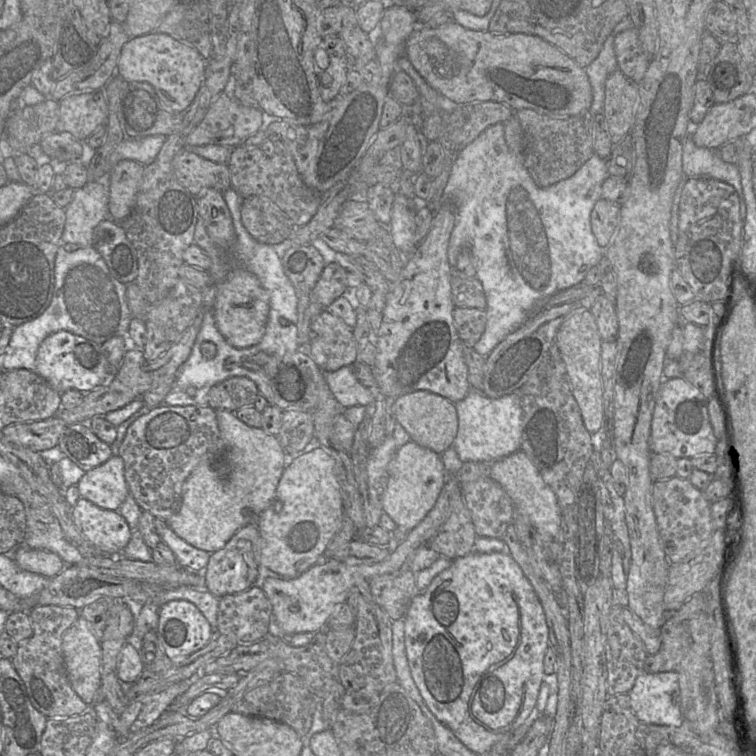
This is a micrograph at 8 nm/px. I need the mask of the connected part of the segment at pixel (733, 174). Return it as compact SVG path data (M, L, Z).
M690 136L683 140L683 174L687 177L712 177L734 187L740 200L740 215L745 221L746 205L736 165L723 161L716 149L697 147Z

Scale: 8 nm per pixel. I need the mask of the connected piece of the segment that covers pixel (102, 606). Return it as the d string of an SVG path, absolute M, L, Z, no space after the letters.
M100 597L92 603L80 609L80 617L90 625L95 637L101 640L117 640L127 642L135 628L135 619L130 608L125 604L126 599L112 597Z

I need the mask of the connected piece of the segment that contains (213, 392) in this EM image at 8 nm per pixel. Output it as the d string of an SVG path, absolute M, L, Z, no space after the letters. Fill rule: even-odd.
M243 376L228 378L214 385L209 392L209 406L235 412L253 406L259 394L255 382Z

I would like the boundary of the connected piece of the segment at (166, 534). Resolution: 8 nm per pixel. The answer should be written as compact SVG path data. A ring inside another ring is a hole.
M170 527L159 530L159 536L174 552L177 564L185 569L203 573L211 553L198 549L180 538Z

